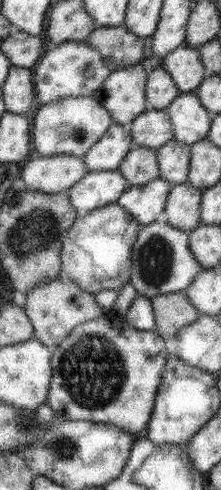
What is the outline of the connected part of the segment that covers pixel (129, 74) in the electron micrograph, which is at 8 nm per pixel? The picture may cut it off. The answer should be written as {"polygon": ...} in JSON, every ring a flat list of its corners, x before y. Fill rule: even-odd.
{"polygon":[[140,63,111,71,97,91,112,122,128,130,141,112,148,110,146,83,148,70]]}

